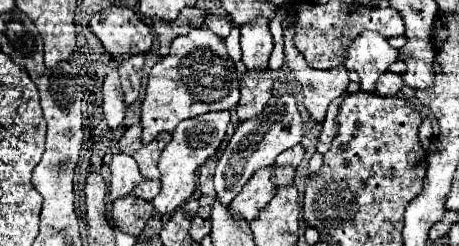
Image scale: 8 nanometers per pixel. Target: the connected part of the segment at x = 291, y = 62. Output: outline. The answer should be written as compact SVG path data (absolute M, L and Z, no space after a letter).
M284 20L284 64L296 74L304 90L304 106L312 120L322 122L326 108L332 100L342 96L348 88L348 70L340 64L330 70L314 70L298 56L296 46L292 44L294 30L290 30L290 20Z

